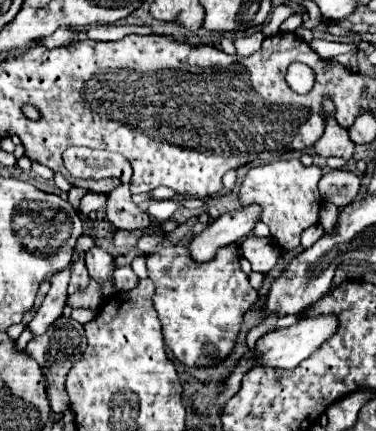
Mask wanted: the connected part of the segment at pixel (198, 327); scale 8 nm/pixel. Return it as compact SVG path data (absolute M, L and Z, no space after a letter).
M236 243L220 247L216 257L212 261L204 261L204 263L194 261L186 247L172 245L164 251L152 253L146 259L146 265L148 265L148 277L156 285L154 307L158 311L160 323L162 323L164 343L172 349L174 357L188 367L206 367L206 365L214 365L220 359L224 359L234 347L234 339L240 331L244 311L258 299L258 293L250 285L248 275L240 269L240 253L238 253Z

